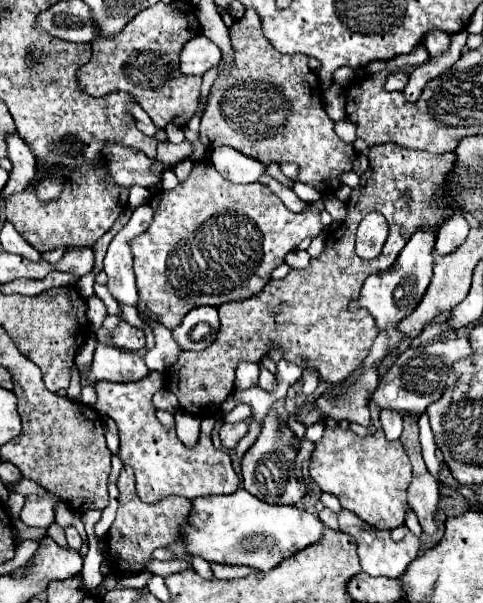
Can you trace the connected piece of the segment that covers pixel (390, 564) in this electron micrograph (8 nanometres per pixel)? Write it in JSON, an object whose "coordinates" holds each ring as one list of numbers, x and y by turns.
{"coordinates":[[347,510,339,512,339,526,341,526,341,532,355,536,361,568,369,576,399,578,405,572,405,568,419,554,419,538,407,526,399,526,399,528,393,528,393,530,377,530,377,528,371,528,369,524,365,524,353,512,347,512]]}

